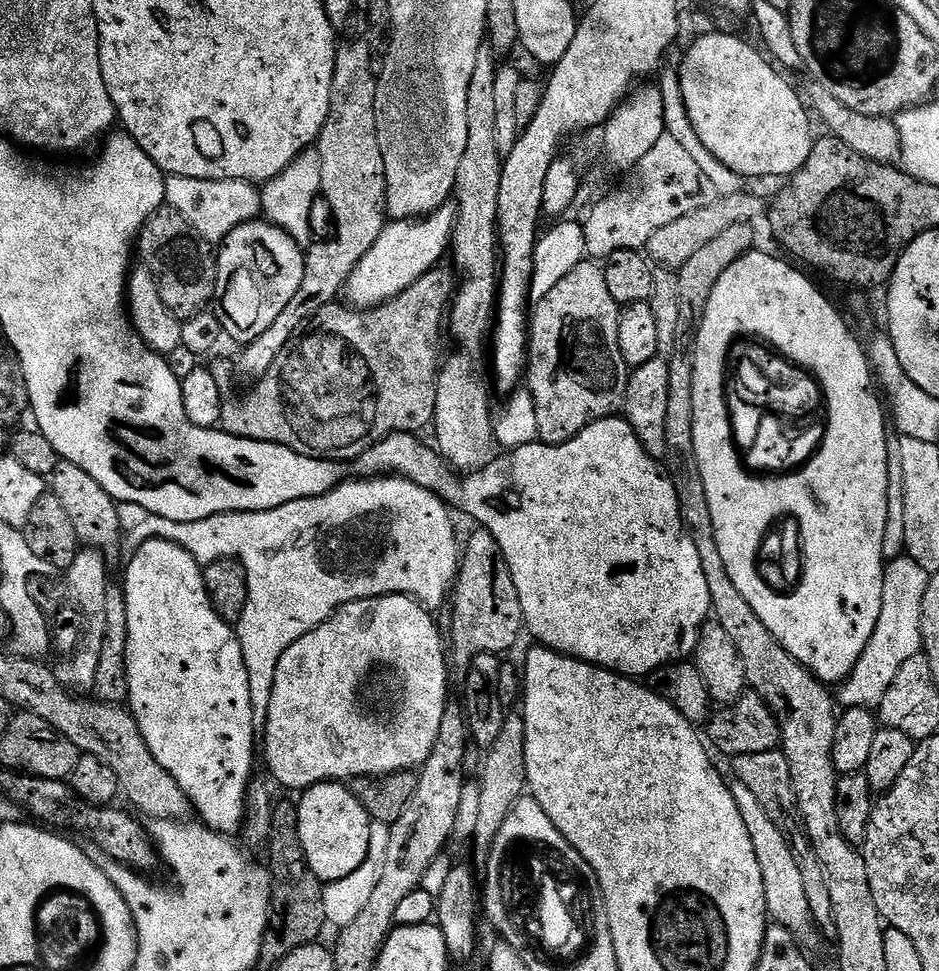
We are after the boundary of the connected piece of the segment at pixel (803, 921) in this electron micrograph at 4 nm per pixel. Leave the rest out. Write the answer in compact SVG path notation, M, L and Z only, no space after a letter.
M736 782L731 785L734 802L738 802L738 810L742 810L742 822L746 822L746 830L750 834L750 842L754 842L754 854L758 854L758 866L762 869L762 886L766 890L766 906L769 917L775 923L791 929L794 934L800 934L807 924L813 923L810 914L810 902L806 902L806 889L802 887L802 874L798 871L798 862L794 862L794 854L790 854L790 846L770 822L766 810L762 810L762 802L754 798L752 791Z

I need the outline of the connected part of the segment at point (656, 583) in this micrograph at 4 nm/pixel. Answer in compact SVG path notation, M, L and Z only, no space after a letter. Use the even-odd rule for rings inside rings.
M623 418L599 420L564 444L537 442L521 448L513 448L504 456L497 455L480 472L469 472L463 476L448 467L444 457L435 447L427 448L413 433L396 432L382 442L378 442L370 450L366 450L366 454L351 461L350 468L353 472L351 475L356 478L380 478L385 474L391 474L406 479L411 484L422 486L433 492L440 501L448 505L449 509L461 508L466 515L473 516L480 523L477 525L483 531L494 534L494 542L498 542L510 566L514 587L518 590L518 598L522 602L527 635L532 635L537 645L551 648L553 652L561 652L563 656L573 656L576 660L584 660L588 664L596 665L597 668L619 672L621 676L629 678L644 678L649 672L658 670L664 664L687 661L695 653L702 626L709 619L712 611L710 590L706 586L706 574L702 574L702 562L698 559L698 546L694 546L682 522L678 494L672 485L671 475L663 471L662 473L656 472L657 460L646 454L642 442L638 442L628 421Z

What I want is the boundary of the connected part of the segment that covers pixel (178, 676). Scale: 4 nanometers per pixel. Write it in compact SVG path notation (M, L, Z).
M145 540L135 549L132 561L124 572L124 597L126 598L126 618L128 619L128 641L126 642L126 678L128 679L127 707L142 730L142 738L154 754L154 758L178 782L178 786L188 797L191 807L201 816L203 823L217 834L241 831L246 820L246 797L248 783L252 780L252 763L258 760L258 729L254 726L254 710L250 706L250 678L246 678L246 662L242 658L242 646L233 625L225 624L224 619L214 610L204 585L204 568L182 546L169 540Z

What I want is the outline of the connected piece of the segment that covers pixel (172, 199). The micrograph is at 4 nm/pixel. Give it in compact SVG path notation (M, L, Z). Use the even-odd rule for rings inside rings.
M168 176L165 179L167 207L178 210L206 243L219 246L238 226L253 223L261 215L260 188L245 180L203 180Z

